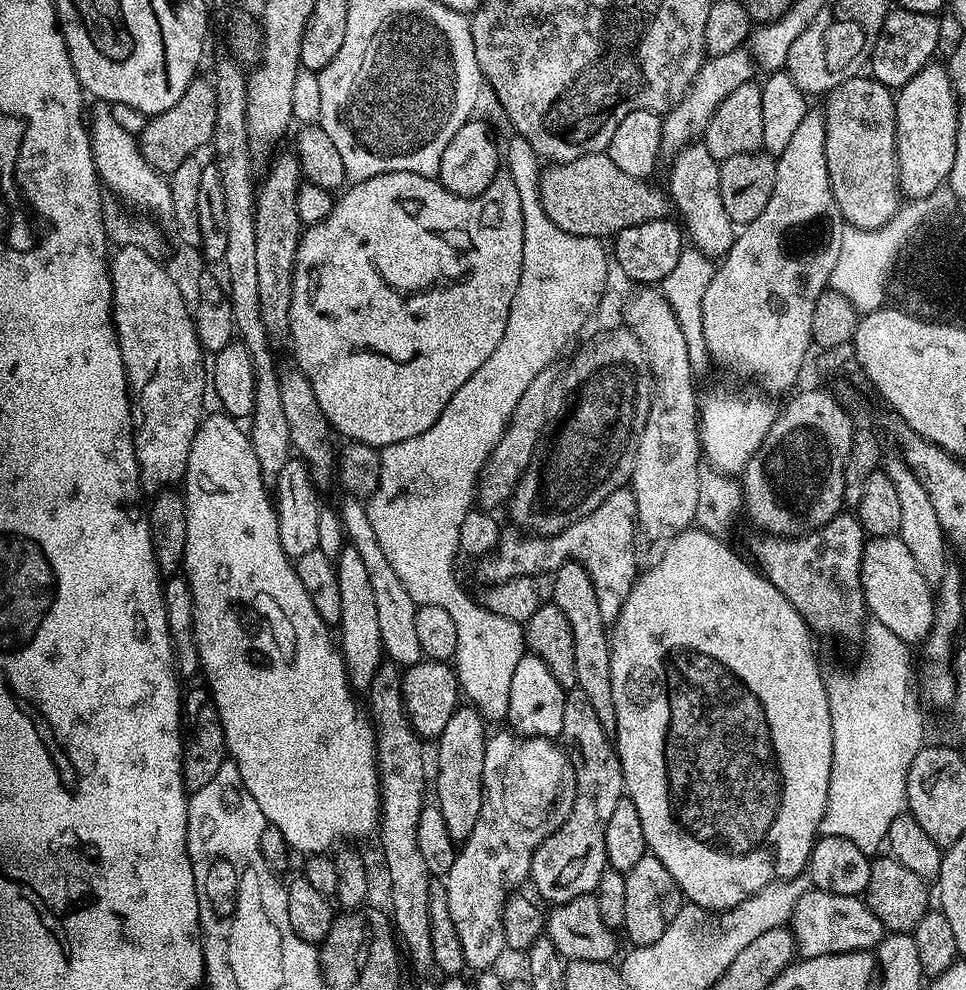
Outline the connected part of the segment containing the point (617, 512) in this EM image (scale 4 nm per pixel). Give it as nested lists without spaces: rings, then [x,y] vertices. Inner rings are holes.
[[[625,486],[614,490],[598,510],[586,514],[578,522],[574,522],[566,530],[562,530],[558,535],[533,536],[510,528],[500,535],[499,544],[496,550],[487,554],[481,559],[480,570],[489,583],[500,583],[512,580],[515,577],[531,576],[540,578],[543,572],[554,574],[568,560],[576,560],[590,574],[590,582],[594,582],[594,590],[598,594],[598,610],[602,610],[602,618],[605,625],[611,626],[616,623],[618,614],[630,594],[630,590],[636,584],[638,569],[636,569],[636,552],[638,556],[638,537],[636,535],[636,499],[631,487]]]

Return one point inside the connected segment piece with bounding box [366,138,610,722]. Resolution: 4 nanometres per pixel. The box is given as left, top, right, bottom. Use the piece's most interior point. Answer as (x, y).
(427, 485)

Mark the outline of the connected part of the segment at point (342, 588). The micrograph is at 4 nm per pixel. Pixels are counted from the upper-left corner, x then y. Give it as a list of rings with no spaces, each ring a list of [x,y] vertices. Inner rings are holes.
[[[345,543],[340,555],[335,557],[338,574],[338,591],[342,598],[342,618],[338,625],[338,647],[344,657],[344,666],[348,670],[348,683],[353,689],[367,690],[374,682],[378,666],[385,663],[382,646],[382,633],[378,627],[378,613],[374,589],[370,583],[370,573],[362,562],[361,555],[352,543]]]

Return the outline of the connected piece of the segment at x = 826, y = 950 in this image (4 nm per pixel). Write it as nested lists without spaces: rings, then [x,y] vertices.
[[[815,890],[798,898],[798,906],[794,906],[790,921],[790,931],[796,940],[799,955],[804,958],[812,952],[817,952],[819,956],[866,952],[876,947],[886,935],[882,922],[878,922],[874,910],[870,910],[860,896],[843,896]]]

